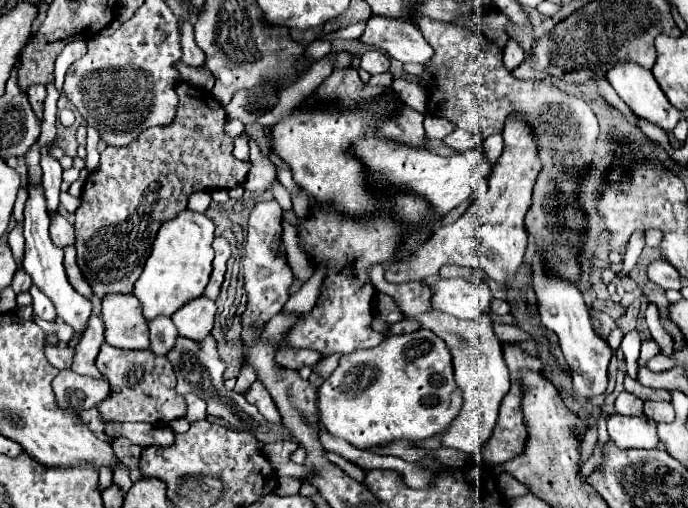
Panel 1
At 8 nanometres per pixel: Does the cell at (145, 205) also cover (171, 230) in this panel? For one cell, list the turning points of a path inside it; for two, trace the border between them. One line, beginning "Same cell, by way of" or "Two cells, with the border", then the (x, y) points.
Two cells, with the border (132, 292), (138, 277), (142, 274), (148, 257), (151, 255), (151, 250), (160, 227), (166, 221), (174, 220), (174, 217), (177, 217), (187, 208)

